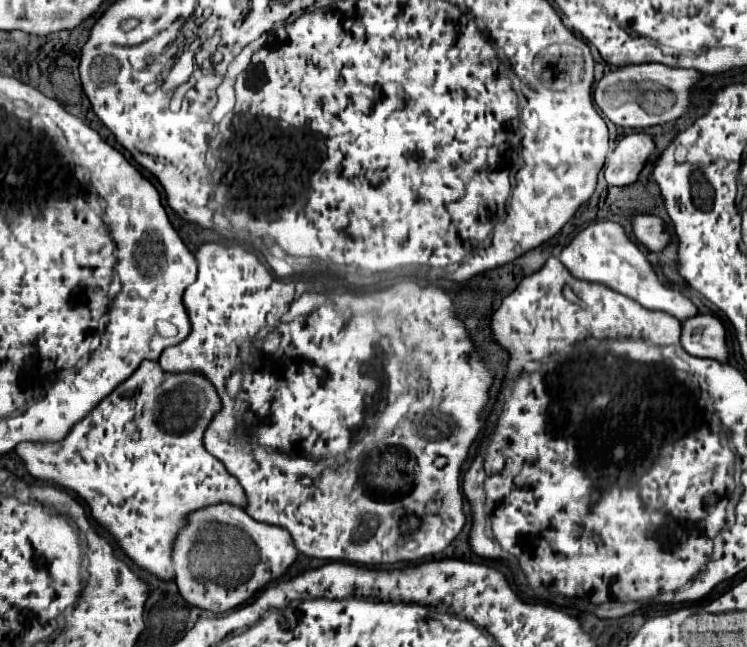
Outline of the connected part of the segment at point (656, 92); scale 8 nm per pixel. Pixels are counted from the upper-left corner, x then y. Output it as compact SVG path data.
M626 64L620 68L610 70L608 74L604 74L596 86L594 86L594 100L600 106L600 110L604 112L604 116L608 120L612 120L616 126L624 126L624 128L646 128L646 126L656 126L656 124L664 124L664 122L672 122L676 118L680 118L688 106L690 106L690 88L696 84L698 80L698 72L696 70L686 70L686 68L670 68L664 64Z

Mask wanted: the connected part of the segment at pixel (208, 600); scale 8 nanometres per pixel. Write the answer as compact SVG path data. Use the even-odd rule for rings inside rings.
M214 504L190 512L172 546L174 576L182 598L216 614L238 608L268 582L280 578L296 554L284 528L256 522L234 504Z

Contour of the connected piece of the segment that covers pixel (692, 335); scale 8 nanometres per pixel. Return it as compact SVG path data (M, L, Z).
M696 314L682 322L682 348L698 358L726 362L726 332L722 322L712 314Z

